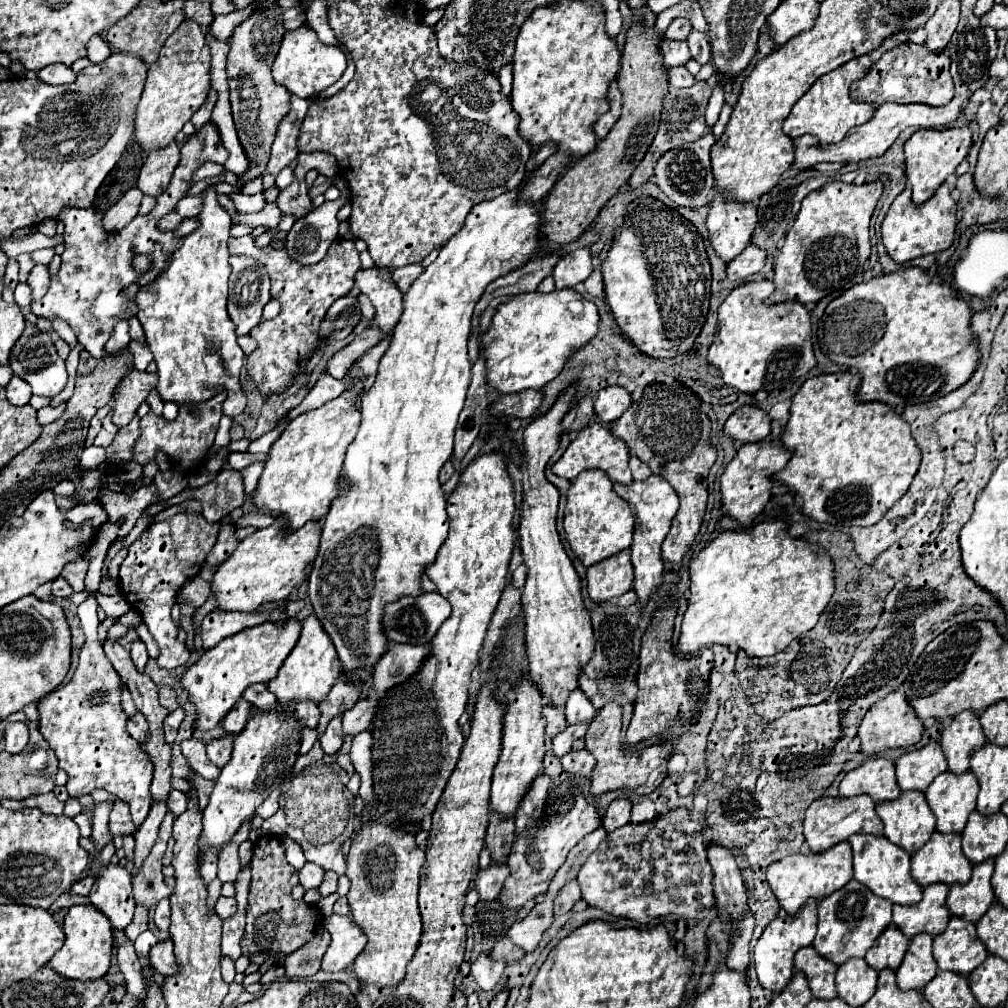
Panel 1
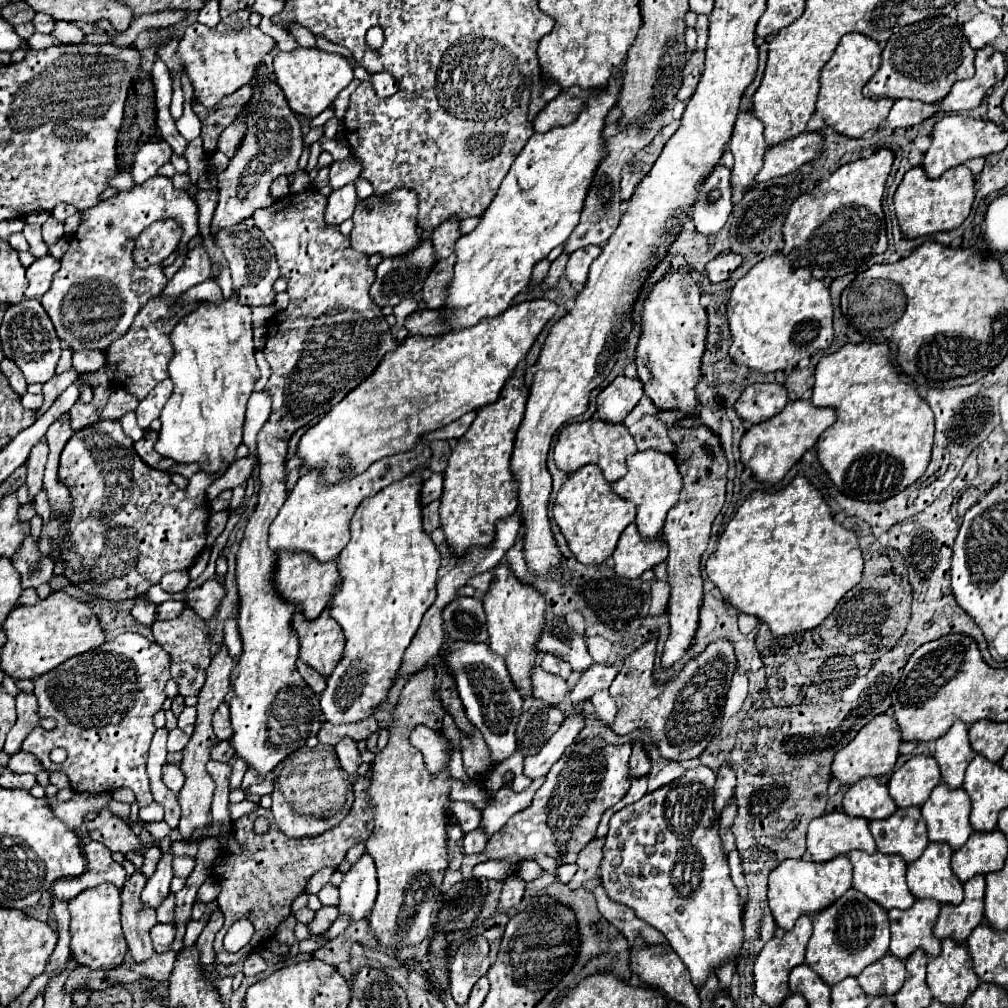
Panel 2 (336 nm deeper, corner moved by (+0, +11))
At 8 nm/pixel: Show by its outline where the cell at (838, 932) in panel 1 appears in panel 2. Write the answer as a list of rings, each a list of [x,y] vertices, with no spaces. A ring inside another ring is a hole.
[[[849,888],[837,902],[813,916],[813,934],[807,944],[805,964],[811,966],[829,986],[845,976],[859,976],[867,964],[873,964],[889,950],[887,910],[869,900],[863,892]]]

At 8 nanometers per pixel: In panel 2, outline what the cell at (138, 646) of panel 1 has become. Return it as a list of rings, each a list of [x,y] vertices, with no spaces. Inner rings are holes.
[[[137,600],[131,610],[131,616],[143,626],[151,626],[157,618],[157,614],[153,612],[153,602],[147,602],[147,600]]]

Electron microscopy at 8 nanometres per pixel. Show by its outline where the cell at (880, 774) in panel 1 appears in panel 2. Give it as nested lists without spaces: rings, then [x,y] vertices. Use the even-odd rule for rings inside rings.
[[[867,776],[853,784],[843,798],[843,812],[849,816],[863,816],[867,820],[887,818],[897,810],[895,800],[887,792],[887,784],[879,778]]]

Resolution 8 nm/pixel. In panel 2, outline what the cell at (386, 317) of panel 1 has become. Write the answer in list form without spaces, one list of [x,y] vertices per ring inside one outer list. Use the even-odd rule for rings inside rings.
[[[397,190],[389,200],[375,200],[375,196],[361,200],[353,212],[353,230],[351,230],[351,246],[357,252],[367,256],[381,254],[381,258],[397,258],[413,252],[419,244],[417,232],[417,196],[409,190]]]

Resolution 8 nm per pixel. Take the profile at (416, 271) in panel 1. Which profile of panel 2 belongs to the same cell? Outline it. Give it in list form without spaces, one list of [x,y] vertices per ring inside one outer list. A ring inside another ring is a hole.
[[[449,220],[449,224],[441,224],[441,228],[431,232],[431,242],[435,248],[435,258],[441,260],[453,252],[453,240],[461,236],[459,220]]]

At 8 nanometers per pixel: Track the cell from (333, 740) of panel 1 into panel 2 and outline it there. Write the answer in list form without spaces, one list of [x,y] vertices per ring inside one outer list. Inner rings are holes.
[[[343,738],[337,746],[335,746],[335,752],[337,752],[337,758],[341,762],[341,768],[349,774],[349,776],[355,776],[355,770],[357,766],[361,764],[361,756],[359,756],[359,750],[357,750],[357,742],[351,740],[351,738]]]

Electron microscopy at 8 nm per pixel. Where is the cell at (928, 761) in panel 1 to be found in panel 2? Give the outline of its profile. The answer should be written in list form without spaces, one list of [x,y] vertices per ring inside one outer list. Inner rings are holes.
[[[917,754],[897,768],[889,780],[889,794],[897,806],[921,806],[941,782],[939,764],[933,756]]]

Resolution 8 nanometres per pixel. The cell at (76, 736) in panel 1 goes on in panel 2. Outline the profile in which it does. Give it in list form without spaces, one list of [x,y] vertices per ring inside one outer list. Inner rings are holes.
[[[135,632],[119,634],[115,640],[67,660],[35,680],[39,716],[57,720],[57,726],[53,730],[33,728],[23,740],[23,752],[35,754],[49,772],[63,770],[77,792],[101,794],[129,788],[139,806],[149,806],[153,794],[149,790],[145,760],[155,732],[153,714],[167,698],[167,680],[169,658],[157,642],[149,642]],[[57,746],[67,750],[63,764],[49,760],[51,750]]]

